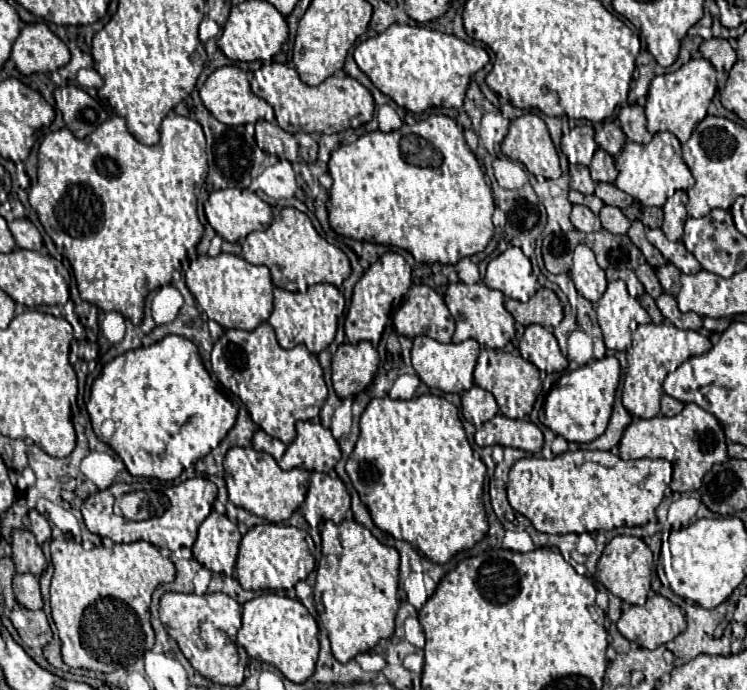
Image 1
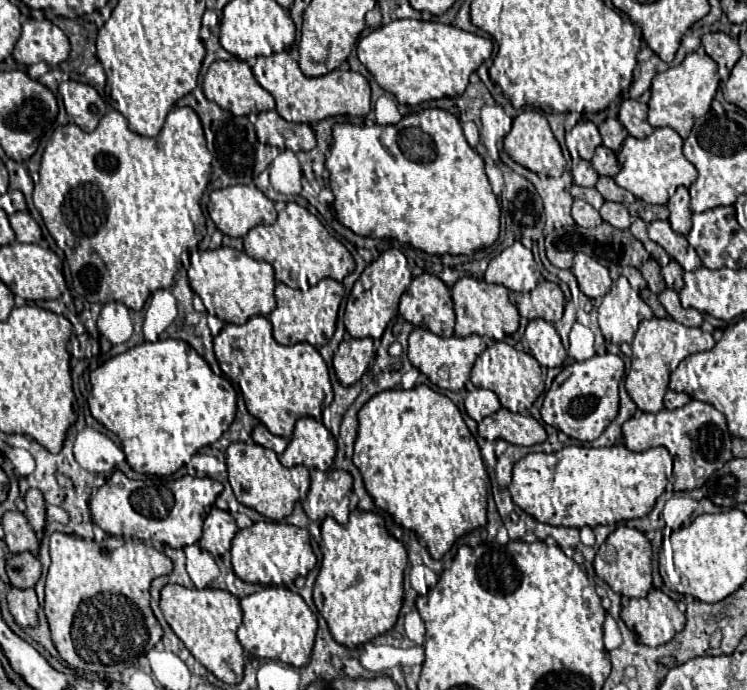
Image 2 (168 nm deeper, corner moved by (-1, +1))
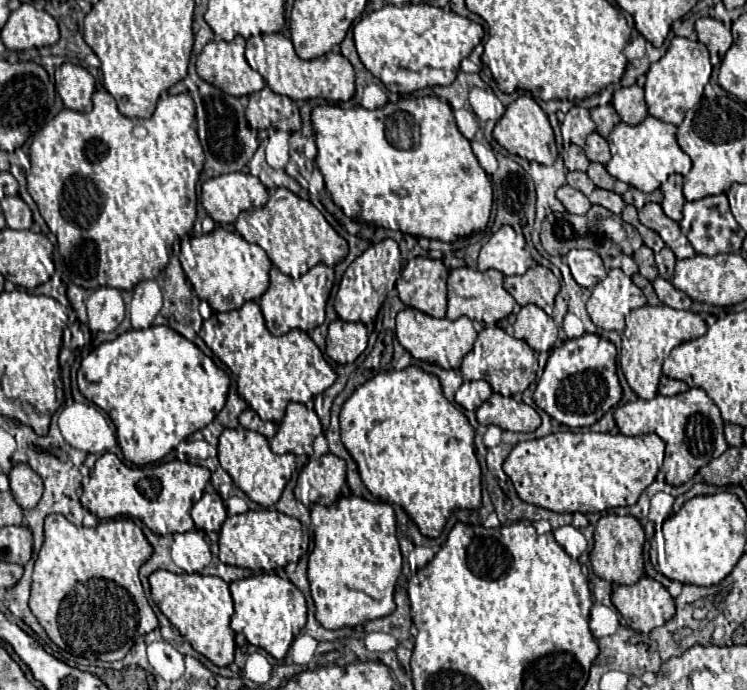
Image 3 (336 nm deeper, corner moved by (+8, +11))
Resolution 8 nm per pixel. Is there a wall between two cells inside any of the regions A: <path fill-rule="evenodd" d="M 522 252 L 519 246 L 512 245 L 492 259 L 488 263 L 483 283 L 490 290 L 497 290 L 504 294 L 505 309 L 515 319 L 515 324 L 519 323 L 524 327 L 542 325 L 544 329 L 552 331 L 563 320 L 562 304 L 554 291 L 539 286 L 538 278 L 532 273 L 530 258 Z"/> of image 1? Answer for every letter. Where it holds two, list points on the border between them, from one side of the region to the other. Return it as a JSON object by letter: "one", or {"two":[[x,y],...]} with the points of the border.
{"A":{"two":[[540,287],[525,301],[505,298]]}}

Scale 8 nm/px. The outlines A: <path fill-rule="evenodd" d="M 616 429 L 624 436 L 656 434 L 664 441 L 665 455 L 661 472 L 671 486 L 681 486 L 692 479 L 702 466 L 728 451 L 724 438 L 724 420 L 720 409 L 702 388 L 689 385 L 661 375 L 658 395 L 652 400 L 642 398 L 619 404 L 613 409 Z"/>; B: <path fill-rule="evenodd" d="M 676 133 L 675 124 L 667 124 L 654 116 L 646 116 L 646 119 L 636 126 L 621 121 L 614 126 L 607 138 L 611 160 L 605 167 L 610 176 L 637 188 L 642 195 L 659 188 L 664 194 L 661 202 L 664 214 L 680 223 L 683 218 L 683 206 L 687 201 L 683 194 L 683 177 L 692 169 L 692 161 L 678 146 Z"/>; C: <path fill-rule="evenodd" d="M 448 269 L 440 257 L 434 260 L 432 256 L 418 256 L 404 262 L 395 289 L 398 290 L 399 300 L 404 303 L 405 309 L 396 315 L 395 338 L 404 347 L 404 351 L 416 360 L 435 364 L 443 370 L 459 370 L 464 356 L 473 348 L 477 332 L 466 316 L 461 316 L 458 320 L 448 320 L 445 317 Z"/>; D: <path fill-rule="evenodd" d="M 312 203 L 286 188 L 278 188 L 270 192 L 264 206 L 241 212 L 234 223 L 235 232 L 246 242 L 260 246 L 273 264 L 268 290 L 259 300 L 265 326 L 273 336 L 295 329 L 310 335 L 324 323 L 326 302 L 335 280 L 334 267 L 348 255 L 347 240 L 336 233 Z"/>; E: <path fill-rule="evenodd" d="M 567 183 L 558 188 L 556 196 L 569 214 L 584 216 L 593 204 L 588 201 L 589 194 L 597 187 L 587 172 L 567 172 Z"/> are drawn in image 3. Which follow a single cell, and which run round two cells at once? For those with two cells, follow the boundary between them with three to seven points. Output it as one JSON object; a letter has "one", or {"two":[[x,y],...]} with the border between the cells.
{"A":{"two":[[689,388],[670,396],[658,394]]},"B":{"two":[[683,176],[679,173],[672,173],[659,186],[659,189]]},"C":{"two":[[405,307],[416,307],[433,317],[445,317]]},"D":{"two":[[273,267],[277,267],[296,279],[318,263],[325,263],[333,269]]},"E":{"two":[[567,182],[581,191],[586,197]]}}

